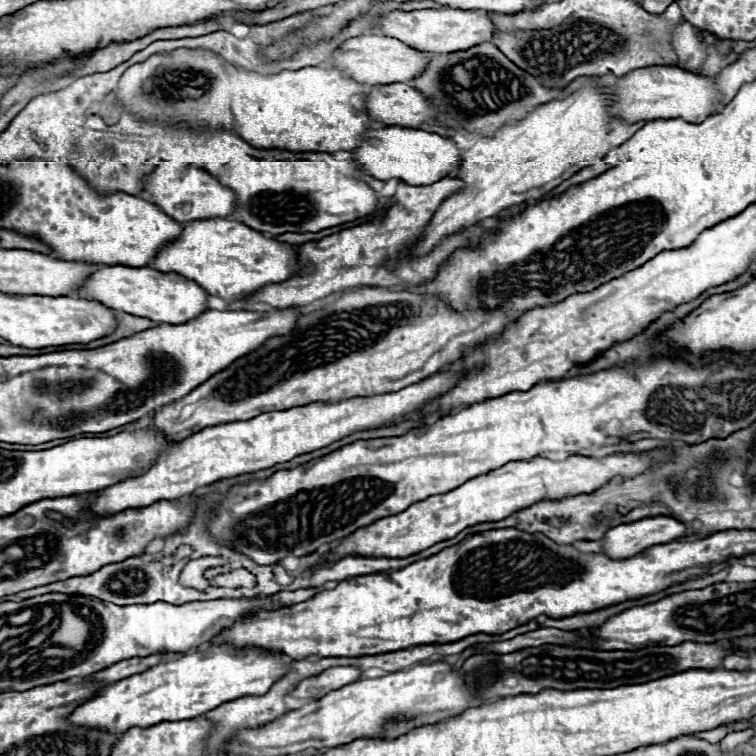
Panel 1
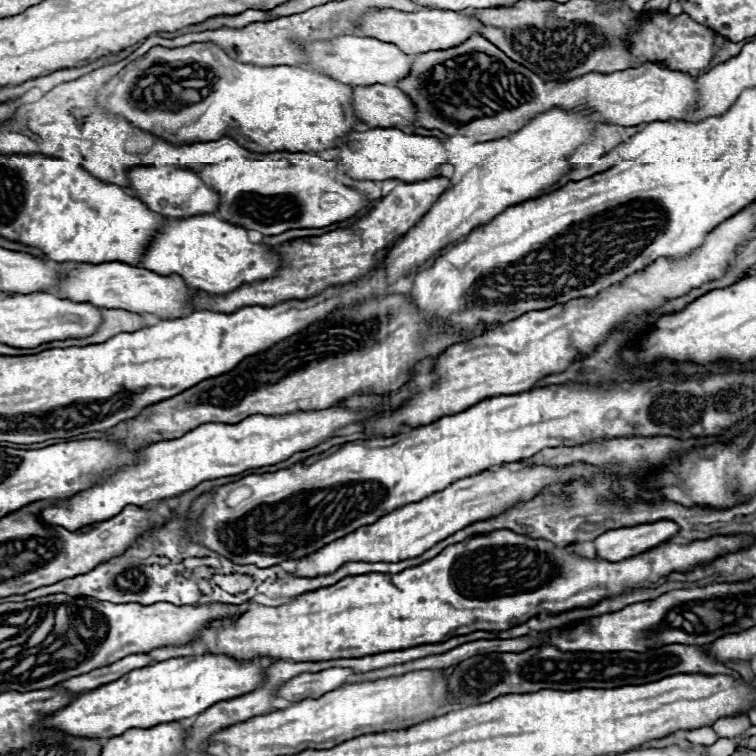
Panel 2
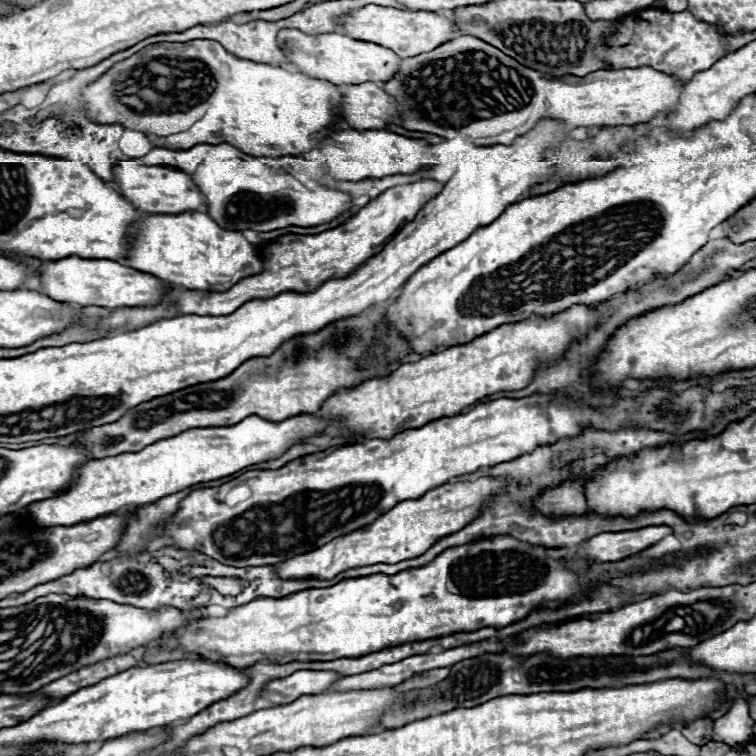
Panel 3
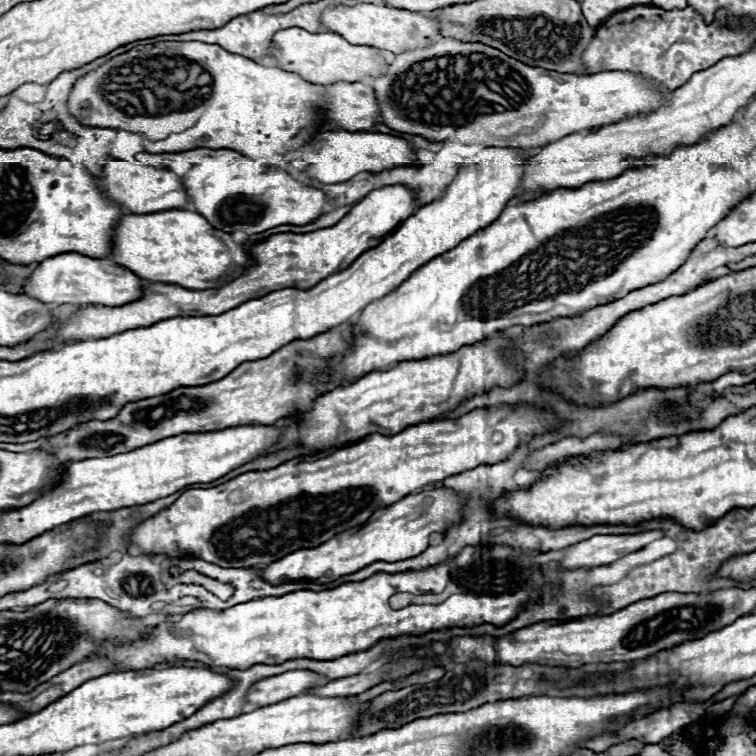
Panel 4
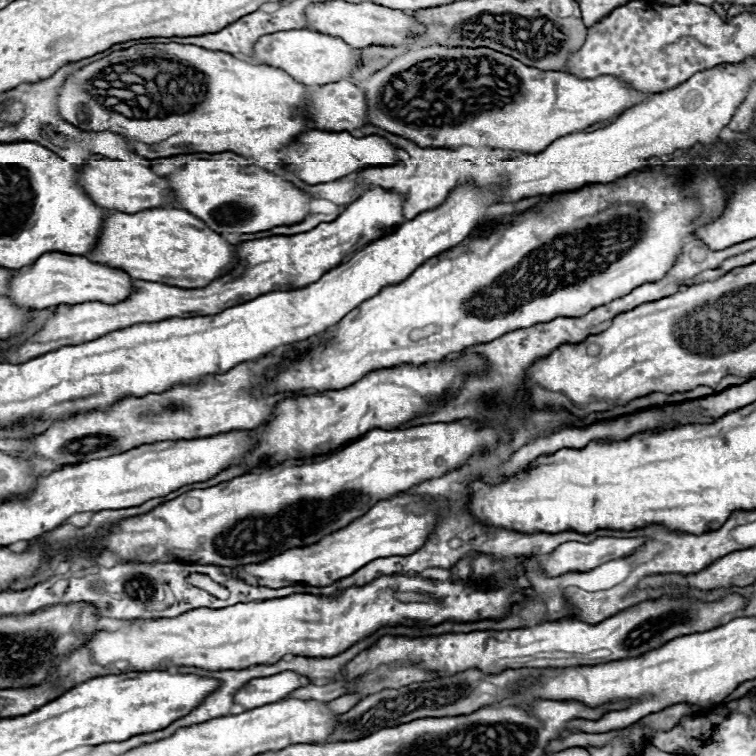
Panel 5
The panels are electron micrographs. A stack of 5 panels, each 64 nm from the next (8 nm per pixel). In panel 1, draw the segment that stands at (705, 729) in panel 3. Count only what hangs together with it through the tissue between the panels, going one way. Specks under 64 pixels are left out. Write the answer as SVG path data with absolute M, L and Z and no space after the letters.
M714 728L714 730L706 730L706 732L696 732L696 734L690 734L690 736L702 738L702 740L706 740L706 742L714 742L714 744L716 744L716 742L722 740L726 734L728 734L726 728Z

